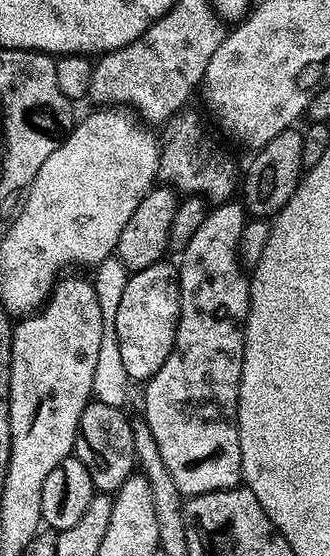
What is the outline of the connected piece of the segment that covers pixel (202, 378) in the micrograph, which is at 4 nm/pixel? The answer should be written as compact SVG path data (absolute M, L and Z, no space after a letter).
M233 199L217 204L209 208L204 215L204 222L194 231L194 239L186 243L186 247L179 254L178 272L180 275L180 318L176 328L174 347L162 363L162 367L143 386L144 389L144 413L142 419L150 427L150 435L154 435L154 443L158 443L158 451L162 451L162 463L166 463L166 471L174 479L174 487L178 487L181 497L187 499L197 497L203 493L213 493L223 489L234 489L242 481L242 447L238 435L238 423L236 412L238 411L238 399L240 398L240 380L242 379L242 359L244 358L244 324L248 318L248 300L250 299L250 277L245 266L241 262L240 240L243 238L243 229L246 224L246 210L239 200Z

